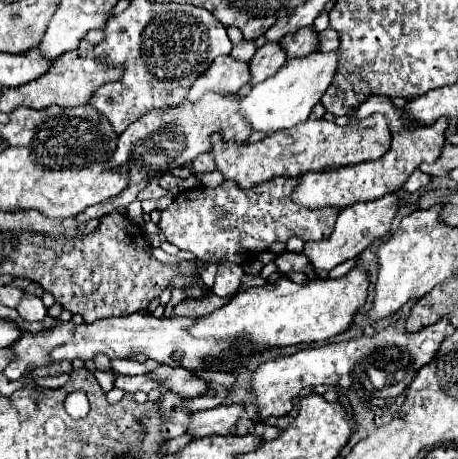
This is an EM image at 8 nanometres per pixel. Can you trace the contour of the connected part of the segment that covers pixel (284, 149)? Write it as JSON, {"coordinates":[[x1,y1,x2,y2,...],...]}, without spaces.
{"coordinates":[[370,115,360,121,360,125,338,127,332,121,304,121,290,131,274,133,258,143,234,143,222,141,220,133,212,135,212,157,216,161,216,169,224,175,226,181,234,181,238,187,248,189,270,181,272,177,298,177,308,171,324,171,338,169,362,161,380,159,390,149,390,129,382,115]]}

